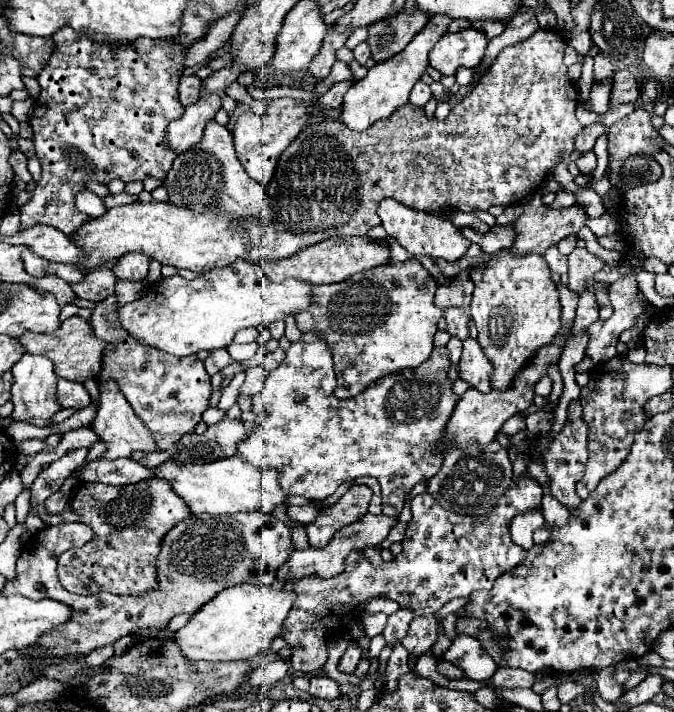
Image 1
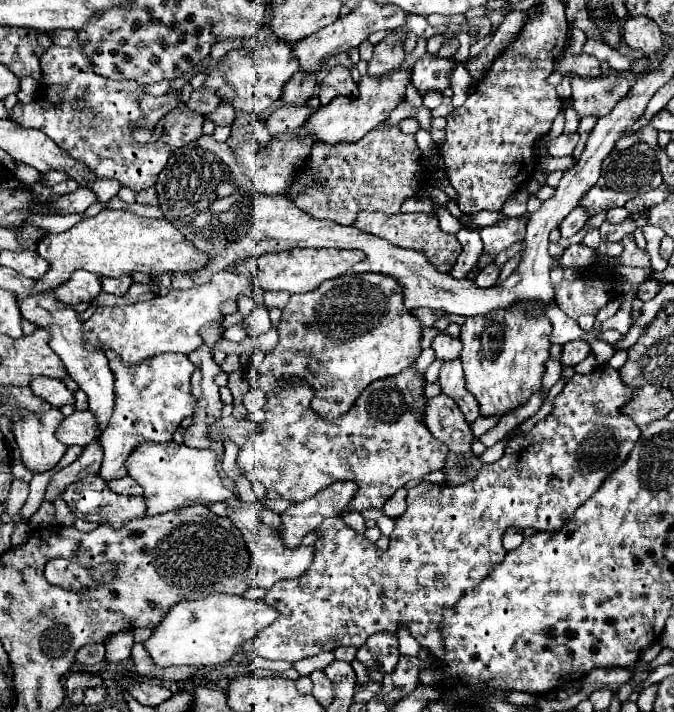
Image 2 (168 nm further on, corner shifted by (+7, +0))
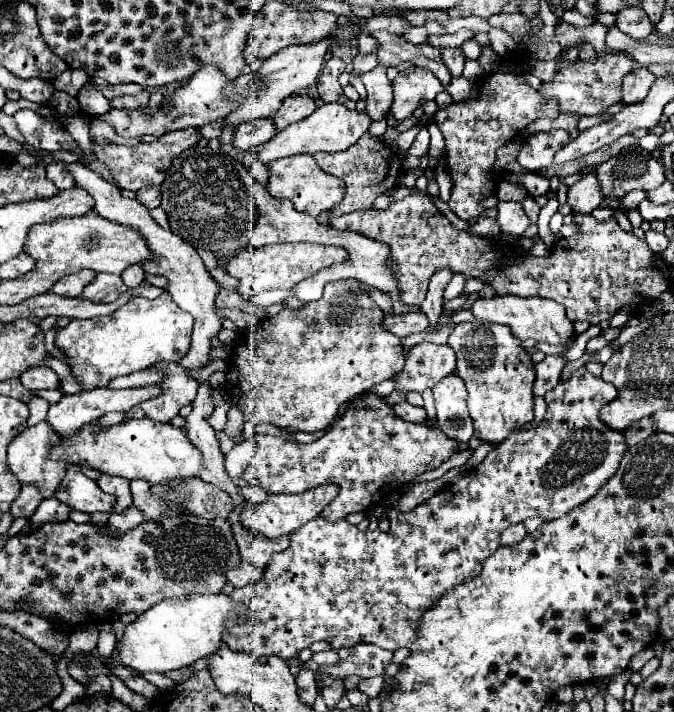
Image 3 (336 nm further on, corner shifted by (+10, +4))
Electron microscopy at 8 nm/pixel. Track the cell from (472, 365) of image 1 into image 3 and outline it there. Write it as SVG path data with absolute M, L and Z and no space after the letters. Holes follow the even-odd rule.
M449 374L433 388L437 426L447 434L447 438L463 444L473 436L473 422L467 412L467 390L461 378Z

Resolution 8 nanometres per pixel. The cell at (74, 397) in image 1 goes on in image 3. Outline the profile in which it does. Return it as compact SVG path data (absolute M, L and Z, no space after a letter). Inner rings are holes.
M33 366L21 374L21 382L27 390L59 388L59 376L49 366Z

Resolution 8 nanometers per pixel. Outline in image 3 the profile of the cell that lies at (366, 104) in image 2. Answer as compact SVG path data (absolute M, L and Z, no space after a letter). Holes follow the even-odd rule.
M321 104L311 116L289 124L285 130L277 132L269 142L253 148L251 152L259 158L261 164L269 166L273 160L293 156L293 154L315 154L315 152L339 152L353 146L367 130L369 130L369 116L365 112L349 110L345 104Z

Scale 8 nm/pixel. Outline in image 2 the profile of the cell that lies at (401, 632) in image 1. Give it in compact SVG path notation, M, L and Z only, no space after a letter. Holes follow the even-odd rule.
M390 632L372 634L372 638L368 638L368 642L356 654L356 658L366 664L366 668L374 668L382 674L394 670L398 656L398 636Z

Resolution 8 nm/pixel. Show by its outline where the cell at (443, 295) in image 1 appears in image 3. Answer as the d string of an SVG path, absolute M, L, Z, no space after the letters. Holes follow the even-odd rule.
M413 312L413 314L401 314L401 316L385 316L381 320L381 326L395 334L397 338L407 338L411 334L423 332L429 326L429 320L423 312Z

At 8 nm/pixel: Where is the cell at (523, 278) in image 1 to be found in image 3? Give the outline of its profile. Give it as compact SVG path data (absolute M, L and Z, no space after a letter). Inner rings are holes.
M481 320L463 322L455 326L447 344L457 354L453 374L465 382L467 408L479 440L501 444L509 434L533 422L533 362L507 326Z

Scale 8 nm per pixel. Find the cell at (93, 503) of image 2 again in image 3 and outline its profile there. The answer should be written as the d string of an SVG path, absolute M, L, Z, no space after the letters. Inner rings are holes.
M67 466L67 474L57 488L55 498L73 510L81 512L109 512L113 510L115 498L105 494L95 480L87 478L79 466Z

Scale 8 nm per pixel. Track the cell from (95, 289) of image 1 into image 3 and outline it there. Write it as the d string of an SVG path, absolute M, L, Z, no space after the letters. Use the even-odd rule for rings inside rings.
M81 270L79 274L71 274L71 276L65 276L61 278L53 288L51 292L55 294L61 294L61 296L69 296L69 298L75 298L81 294L81 290L91 284L95 280L95 272L89 272L89 270Z

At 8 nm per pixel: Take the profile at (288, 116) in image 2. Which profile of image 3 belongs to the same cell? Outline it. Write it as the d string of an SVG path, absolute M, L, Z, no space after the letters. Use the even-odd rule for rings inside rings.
M255 120L255 122L245 122L235 126L233 132L233 146L239 150L253 150L257 144L267 142L269 138L273 138L275 134L275 126L273 120Z

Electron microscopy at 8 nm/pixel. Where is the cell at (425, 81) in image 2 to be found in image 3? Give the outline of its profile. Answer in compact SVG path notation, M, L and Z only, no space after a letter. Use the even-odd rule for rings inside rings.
M413 66L393 80L393 104L389 114L401 122L425 102L435 100L439 92L443 92L443 86L437 76L425 68Z

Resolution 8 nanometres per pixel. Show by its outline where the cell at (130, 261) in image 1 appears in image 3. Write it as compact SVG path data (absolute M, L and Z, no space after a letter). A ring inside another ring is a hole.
M97 274L97 280L81 292L79 300L91 300L91 302L113 302L117 300L127 286L123 284L121 276L115 274Z

